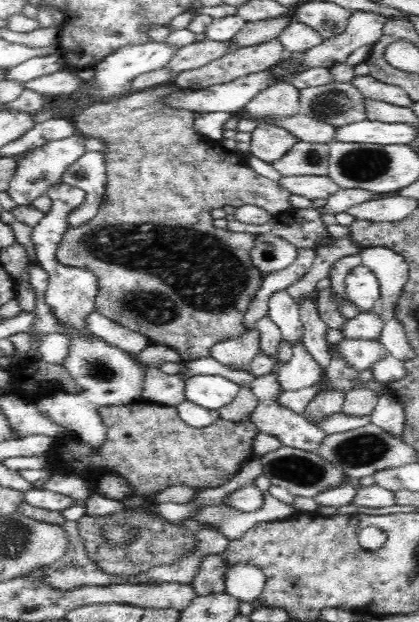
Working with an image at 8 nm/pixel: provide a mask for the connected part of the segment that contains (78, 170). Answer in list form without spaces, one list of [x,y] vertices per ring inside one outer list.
[[[100,151],[86,152],[66,169],[62,180],[86,193],[84,203],[76,207],[68,217],[70,227],[79,227],[99,213],[107,187],[106,155]]]

